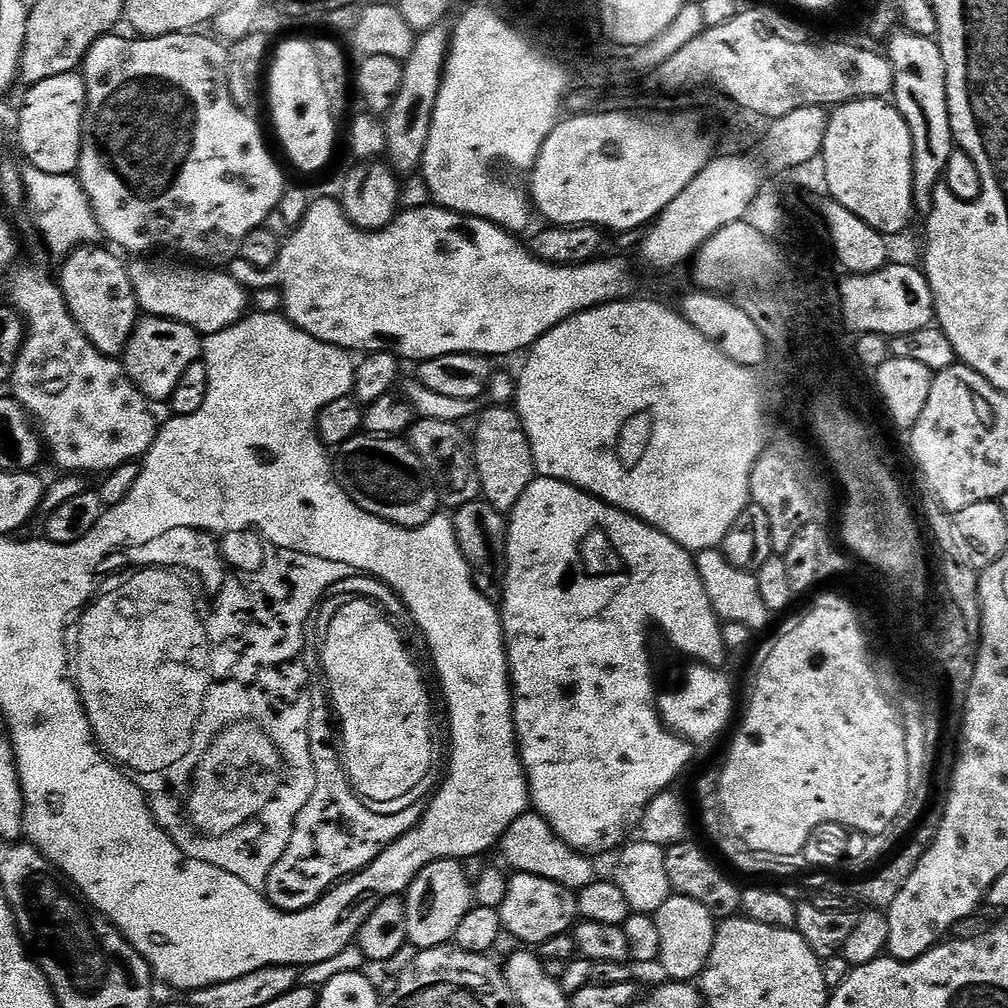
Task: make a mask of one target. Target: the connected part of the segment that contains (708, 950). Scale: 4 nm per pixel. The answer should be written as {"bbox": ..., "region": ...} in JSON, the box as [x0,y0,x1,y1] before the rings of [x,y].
{"bbox":[654,894,718,982],"region":[[[673,894],[668,901],[662,903],[654,919],[658,926],[658,938],[662,942],[658,964],[659,967],[664,967],[664,972],[668,975],[665,977],[672,982],[695,981],[695,976],[697,979],[703,973],[714,950],[718,927],[716,917],[710,914],[710,910],[706,910],[706,906],[702,906],[702,902]]]}

